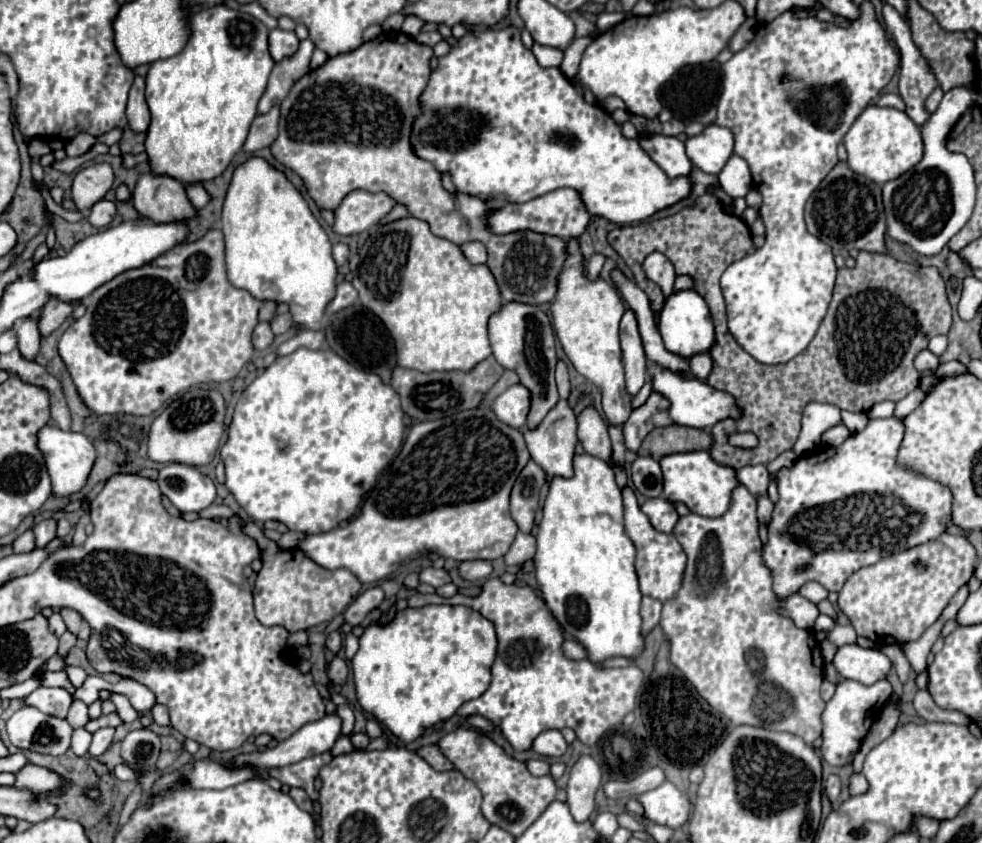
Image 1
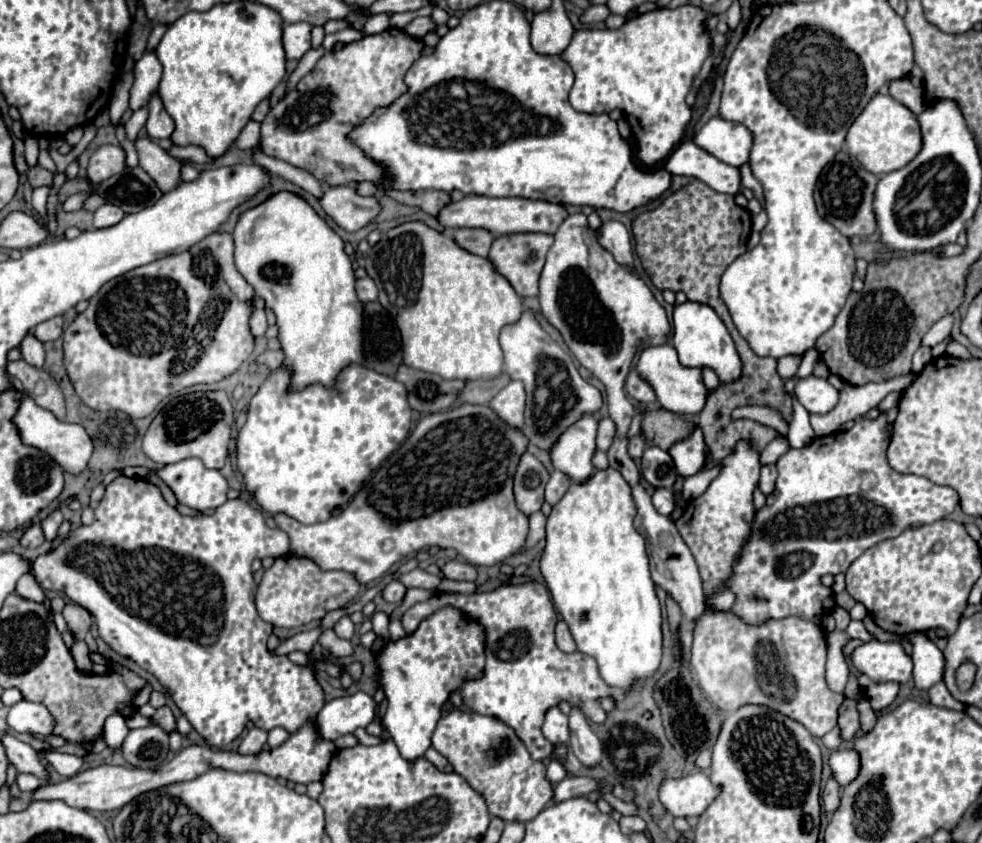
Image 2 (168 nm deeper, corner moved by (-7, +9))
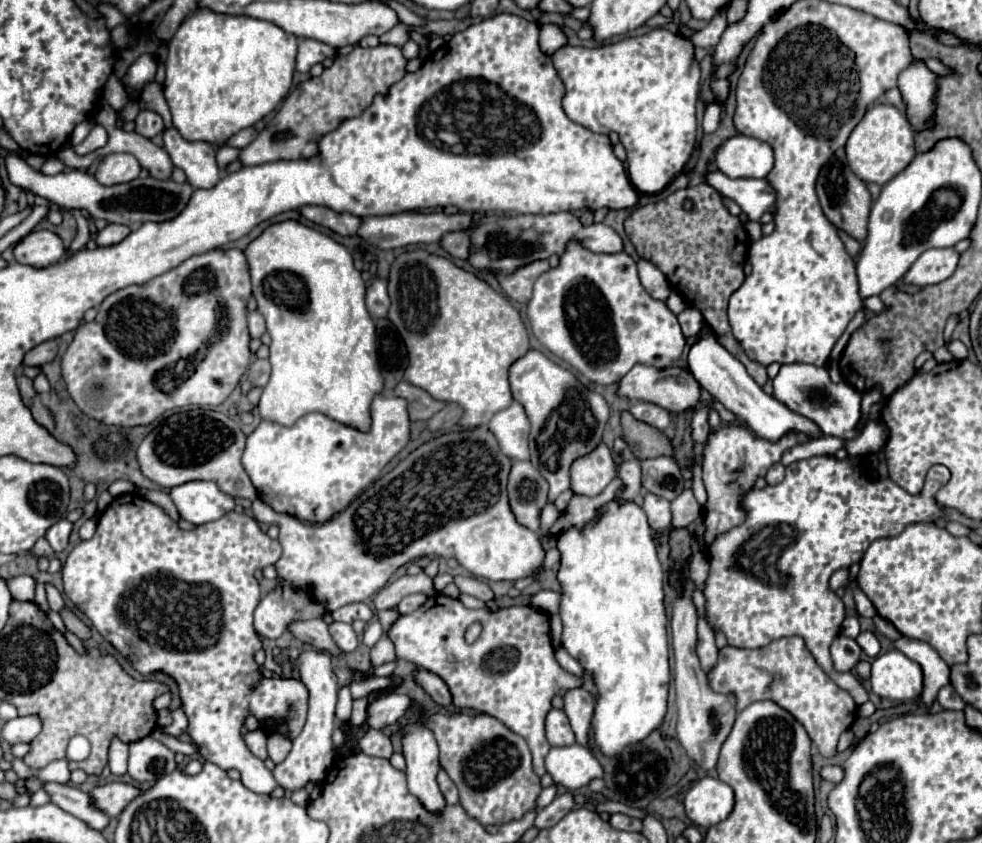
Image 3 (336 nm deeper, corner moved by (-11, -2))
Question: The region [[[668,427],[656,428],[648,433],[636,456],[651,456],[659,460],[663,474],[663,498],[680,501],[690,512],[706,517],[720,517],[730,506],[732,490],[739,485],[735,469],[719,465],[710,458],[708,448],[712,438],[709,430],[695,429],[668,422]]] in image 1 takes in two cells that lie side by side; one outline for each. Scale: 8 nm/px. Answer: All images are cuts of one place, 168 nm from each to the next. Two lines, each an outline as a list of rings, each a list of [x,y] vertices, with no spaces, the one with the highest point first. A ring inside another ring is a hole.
[[[668,422],[668,427],[656,428],[648,433],[636,456],[651,456],[656,460],[674,453],[707,450],[712,438],[709,430],[695,429]]]
[[[708,450],[689,451],[685,453],[674,453],[662,457],[659,460],[663,474],[663,498],[671,502],[680,501],[690,512],[706,517],[720,517],[726,513],[730,506],[730,498],[732,490],[739,485],[739,481],[735,474],[735,469],[719,465],[710,458]]]

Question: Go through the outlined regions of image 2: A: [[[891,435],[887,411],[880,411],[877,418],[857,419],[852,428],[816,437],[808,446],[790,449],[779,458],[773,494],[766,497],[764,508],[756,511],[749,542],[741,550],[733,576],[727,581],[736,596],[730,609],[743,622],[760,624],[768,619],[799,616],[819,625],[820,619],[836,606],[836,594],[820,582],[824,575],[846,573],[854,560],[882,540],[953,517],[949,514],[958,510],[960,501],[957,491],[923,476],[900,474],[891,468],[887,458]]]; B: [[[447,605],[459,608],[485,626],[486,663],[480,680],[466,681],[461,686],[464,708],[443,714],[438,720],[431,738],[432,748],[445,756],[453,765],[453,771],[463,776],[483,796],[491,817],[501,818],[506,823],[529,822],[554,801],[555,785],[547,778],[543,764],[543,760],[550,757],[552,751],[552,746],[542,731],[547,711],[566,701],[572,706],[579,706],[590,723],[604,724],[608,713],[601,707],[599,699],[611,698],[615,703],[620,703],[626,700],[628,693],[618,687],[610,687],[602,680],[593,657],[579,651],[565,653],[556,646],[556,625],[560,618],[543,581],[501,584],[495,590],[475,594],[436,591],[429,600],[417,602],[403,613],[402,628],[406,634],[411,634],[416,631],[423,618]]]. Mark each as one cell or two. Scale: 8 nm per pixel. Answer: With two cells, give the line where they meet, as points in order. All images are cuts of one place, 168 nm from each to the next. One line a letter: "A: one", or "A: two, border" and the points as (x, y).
A: one
B: two, border (464, 709), (500, 719), (516, 733), (528, 752), (535, 759), (542, 761)

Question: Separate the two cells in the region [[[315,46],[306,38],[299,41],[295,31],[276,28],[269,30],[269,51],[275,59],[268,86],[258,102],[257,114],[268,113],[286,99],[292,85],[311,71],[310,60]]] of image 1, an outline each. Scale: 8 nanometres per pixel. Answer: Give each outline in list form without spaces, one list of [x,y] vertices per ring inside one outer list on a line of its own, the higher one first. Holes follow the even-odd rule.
[[[280,28],[269,30],[269,51],[275,63],[279,63],[286,57],[293,57],[298,52],[300,42],[295,31]]]
[[[306,38],[300,42],[298,52],[293,57],[286,57],[275,63],[269,76],[268,86],[258,102],[257,114],[268,113],[272,107],[279,105],[286,99],[292,85],[305,73],[311,71],[310,60],[315,46],[313,41]]]

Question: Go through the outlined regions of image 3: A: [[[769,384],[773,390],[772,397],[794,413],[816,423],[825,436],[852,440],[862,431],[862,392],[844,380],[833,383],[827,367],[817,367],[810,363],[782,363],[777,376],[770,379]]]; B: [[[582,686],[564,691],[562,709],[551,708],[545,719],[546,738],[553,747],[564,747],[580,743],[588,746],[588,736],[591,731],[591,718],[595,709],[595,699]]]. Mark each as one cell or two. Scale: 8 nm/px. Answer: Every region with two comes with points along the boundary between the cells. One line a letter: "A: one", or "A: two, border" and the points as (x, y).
A: one
B: two, border (561, 710), (568, 719), (576, 741)

